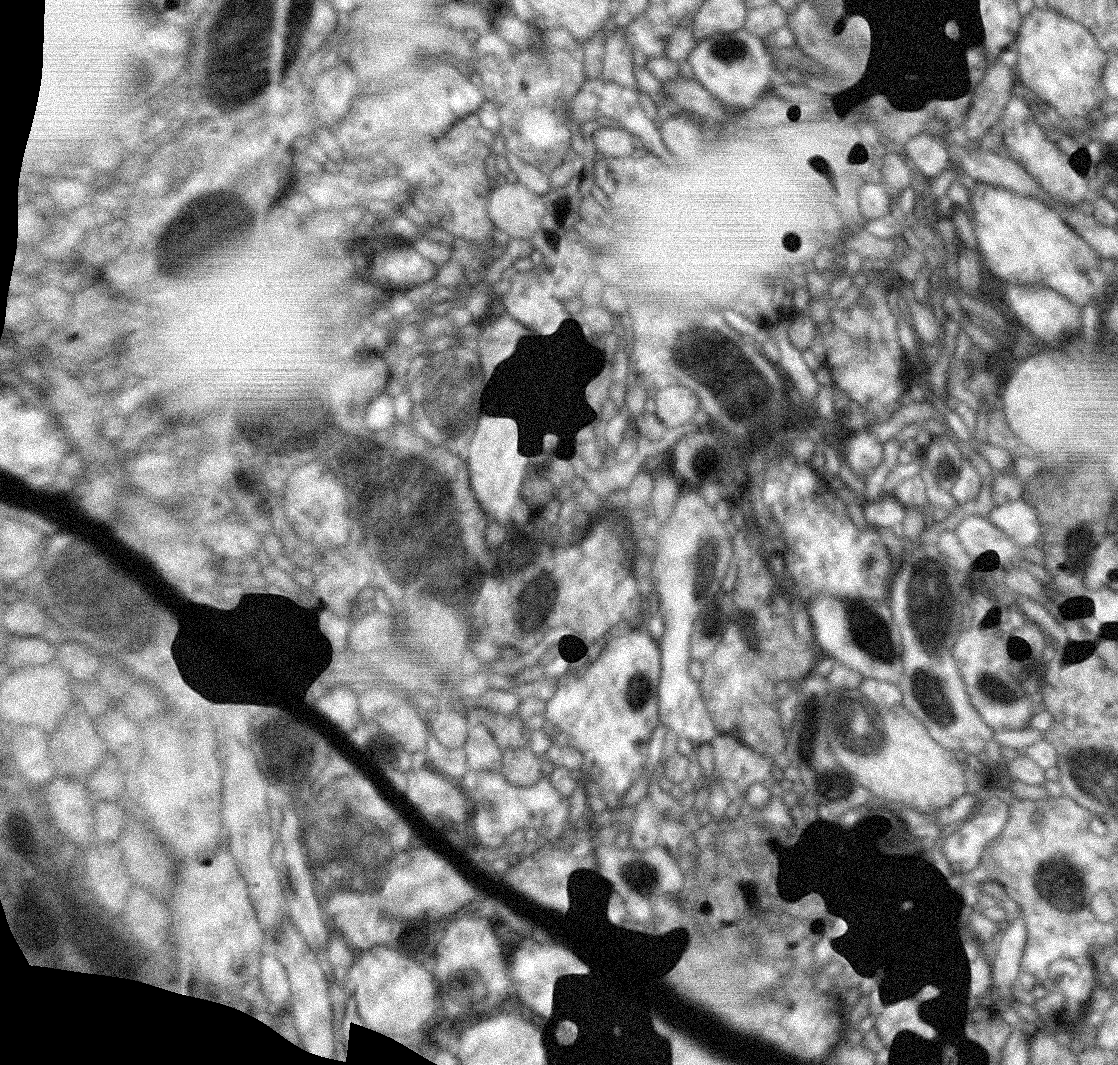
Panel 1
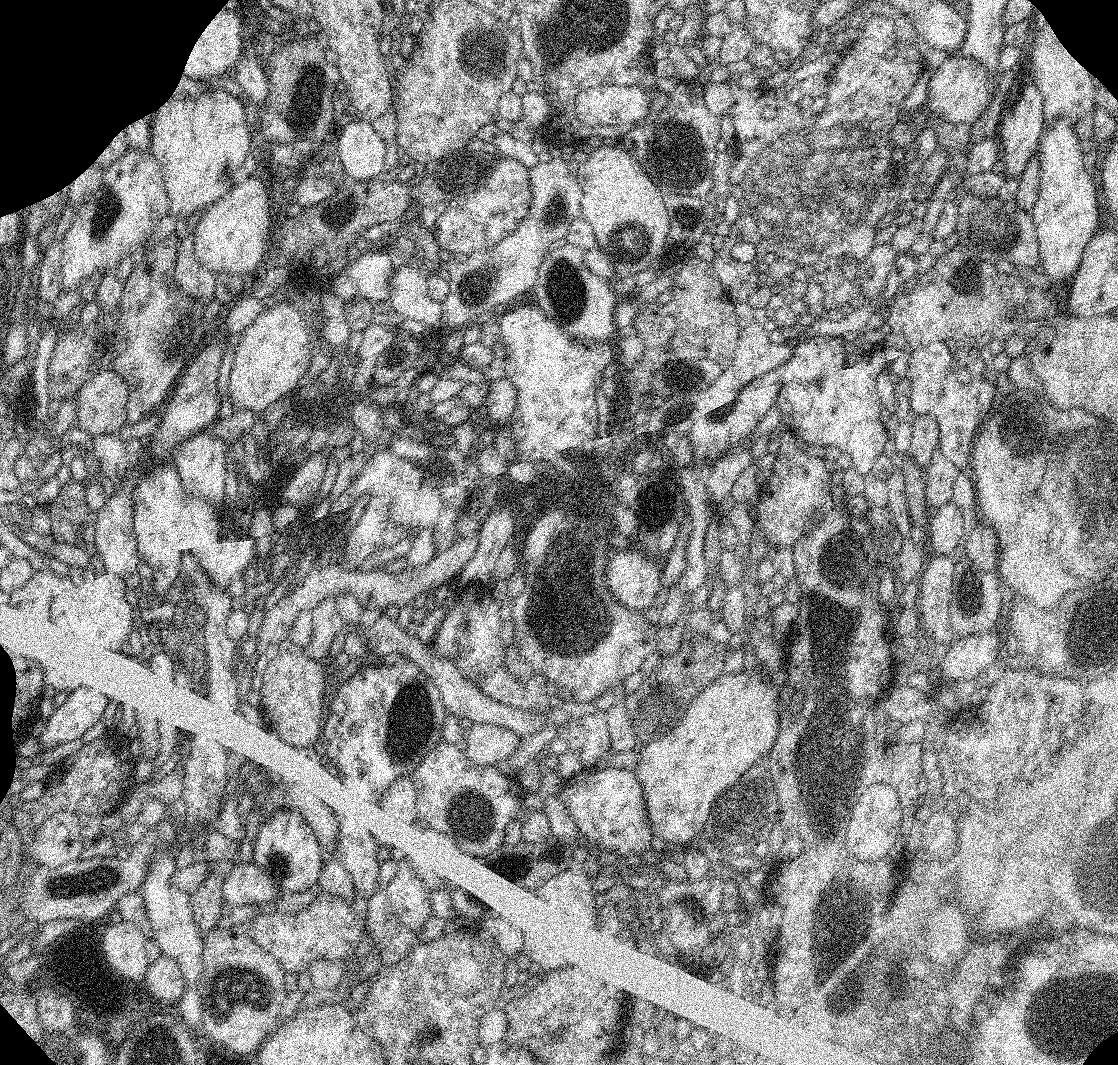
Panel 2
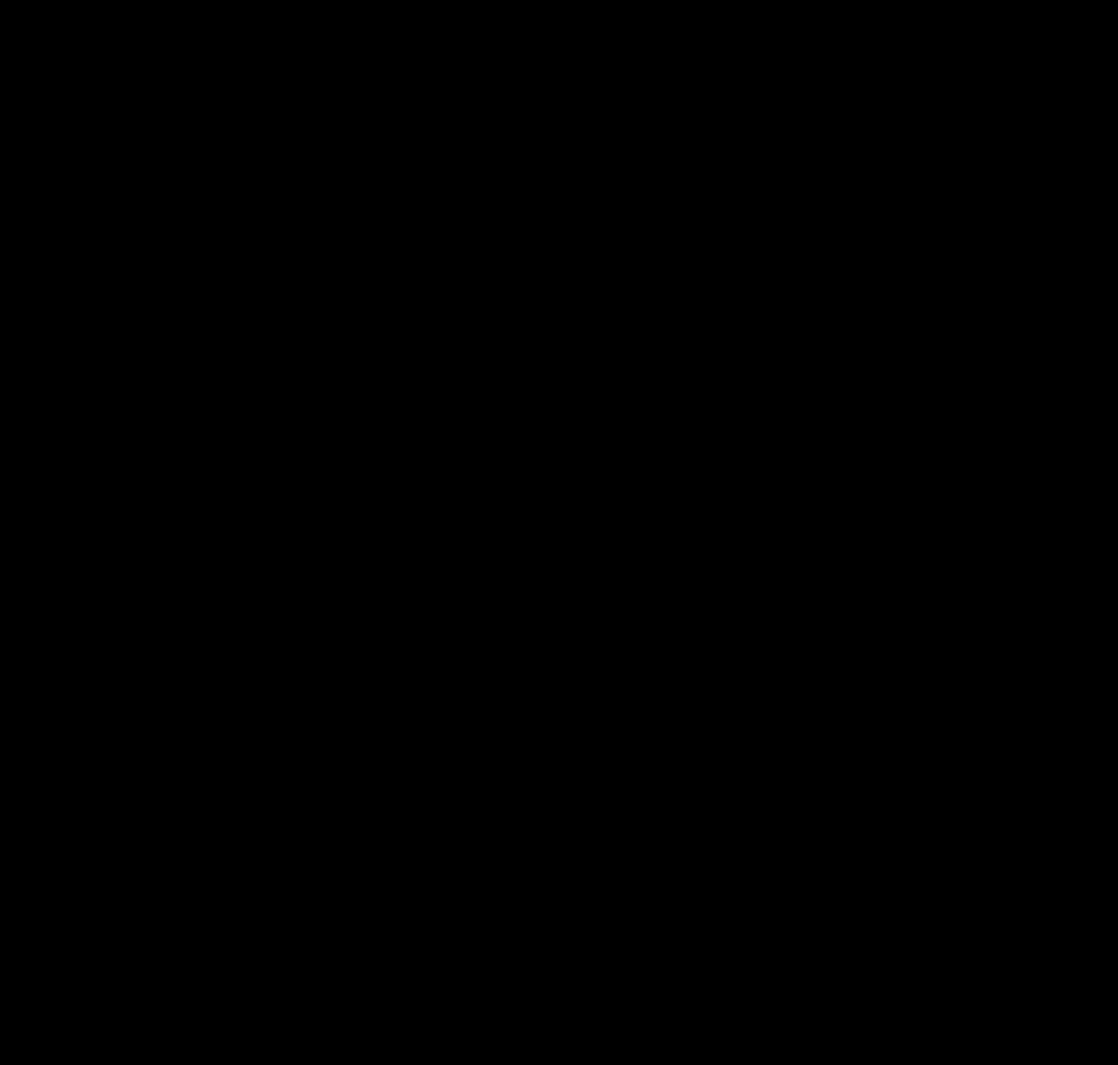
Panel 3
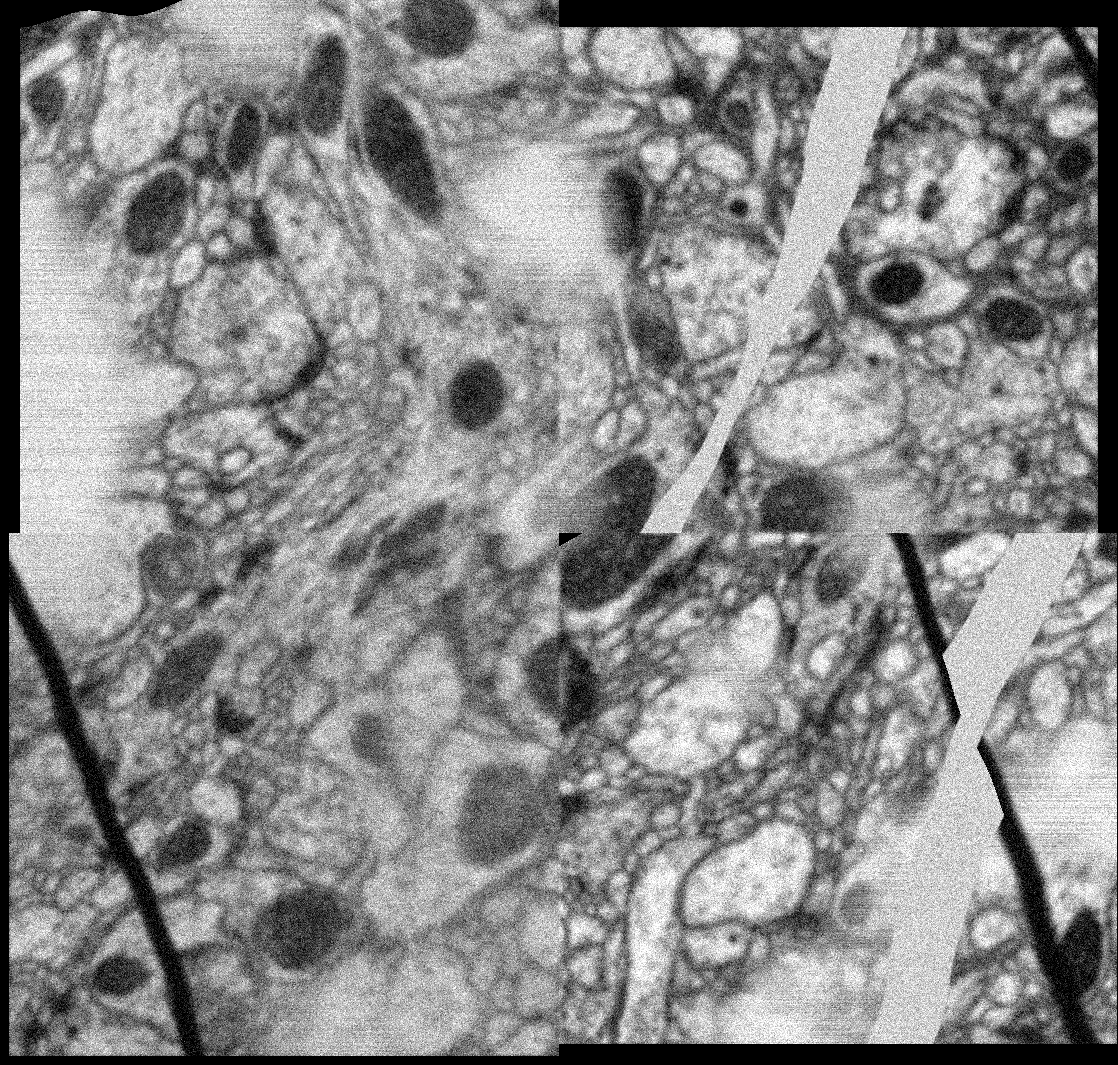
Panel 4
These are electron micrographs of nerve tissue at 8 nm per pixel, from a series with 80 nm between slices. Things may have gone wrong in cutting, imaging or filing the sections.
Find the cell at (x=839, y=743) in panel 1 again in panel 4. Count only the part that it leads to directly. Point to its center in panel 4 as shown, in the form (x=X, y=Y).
(x=823, y=416)

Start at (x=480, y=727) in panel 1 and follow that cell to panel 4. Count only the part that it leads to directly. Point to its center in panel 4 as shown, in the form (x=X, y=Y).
(x=113, y=890)

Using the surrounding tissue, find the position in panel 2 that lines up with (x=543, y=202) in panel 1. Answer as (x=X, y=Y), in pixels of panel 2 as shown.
(x=530, y=883)

